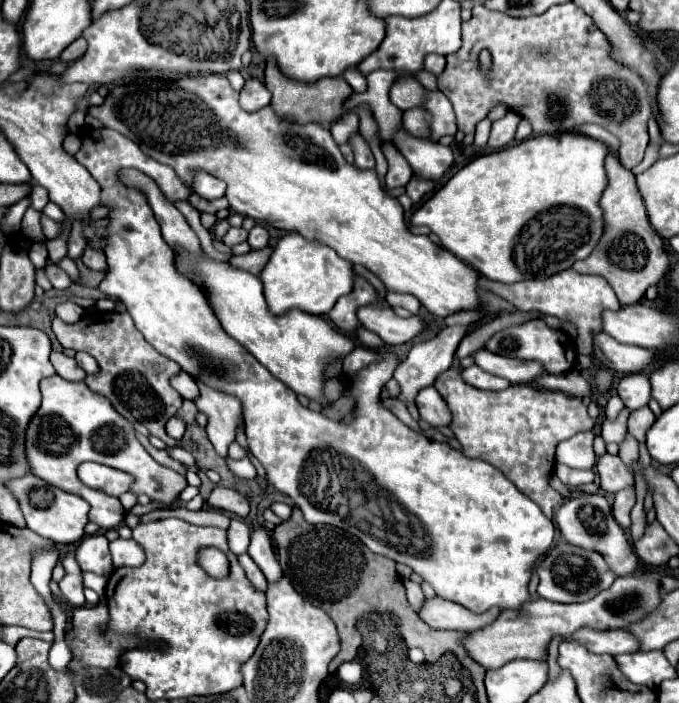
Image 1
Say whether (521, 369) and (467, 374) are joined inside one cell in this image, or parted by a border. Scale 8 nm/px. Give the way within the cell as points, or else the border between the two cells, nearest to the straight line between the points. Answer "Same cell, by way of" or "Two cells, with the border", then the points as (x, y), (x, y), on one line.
Two cells, with the border (475, 365), (485, 370), (485, 372), (490, 372), (495, 376), (506, 378), (510, 382), (510, 385)

